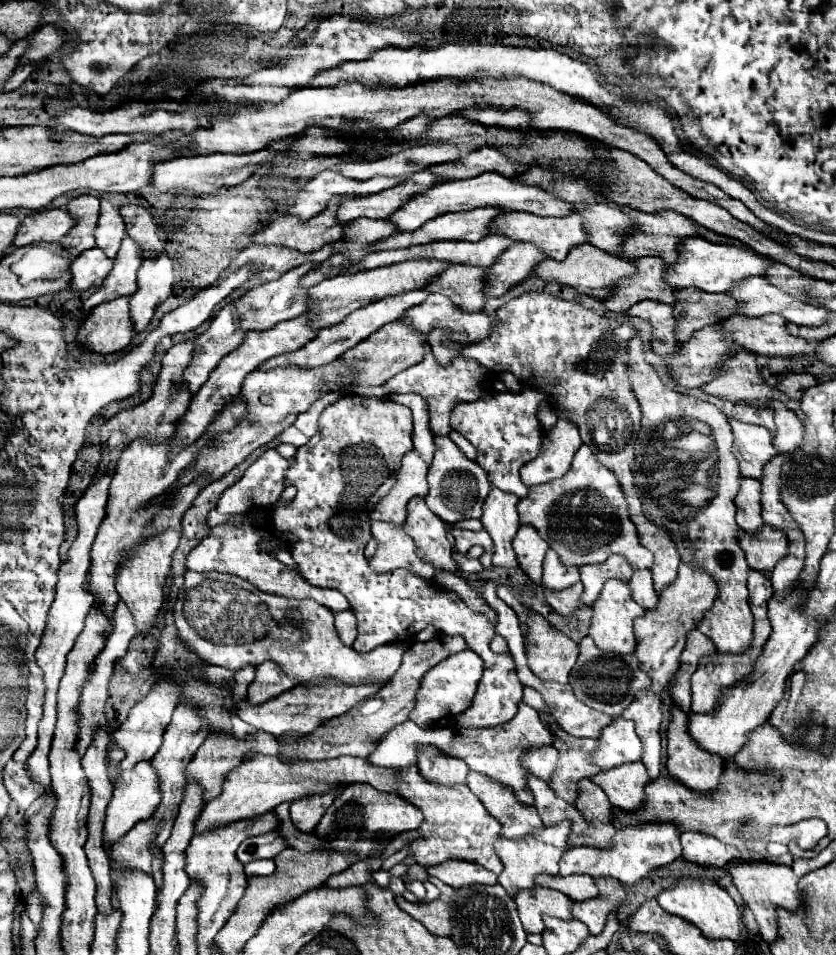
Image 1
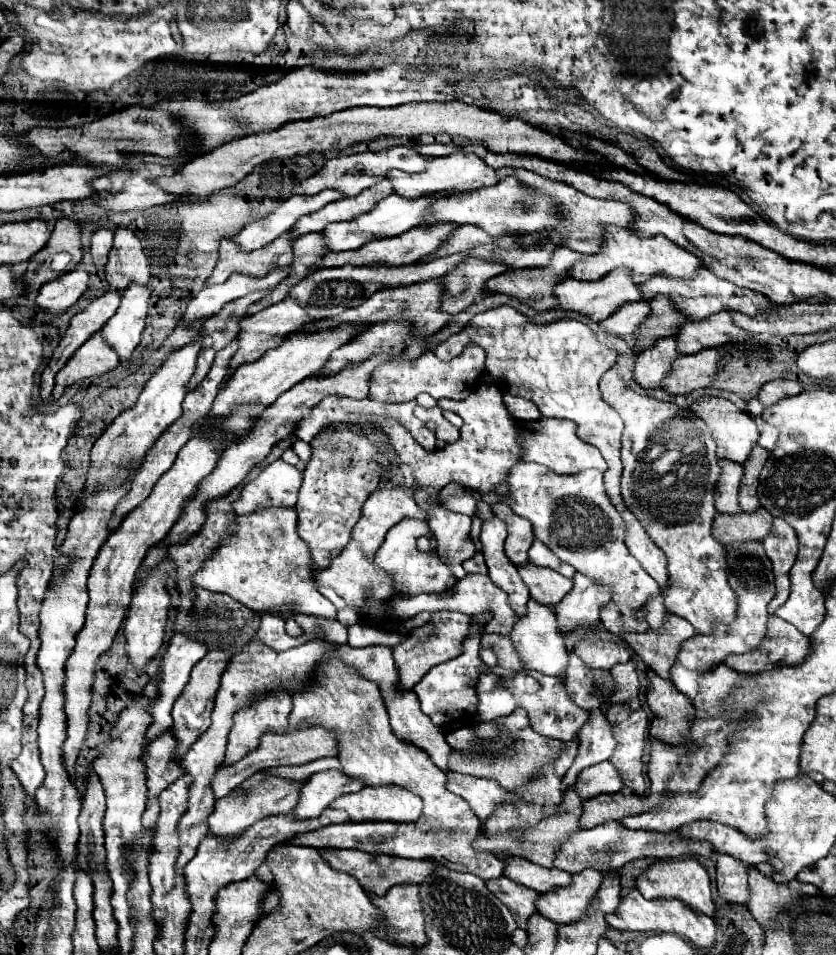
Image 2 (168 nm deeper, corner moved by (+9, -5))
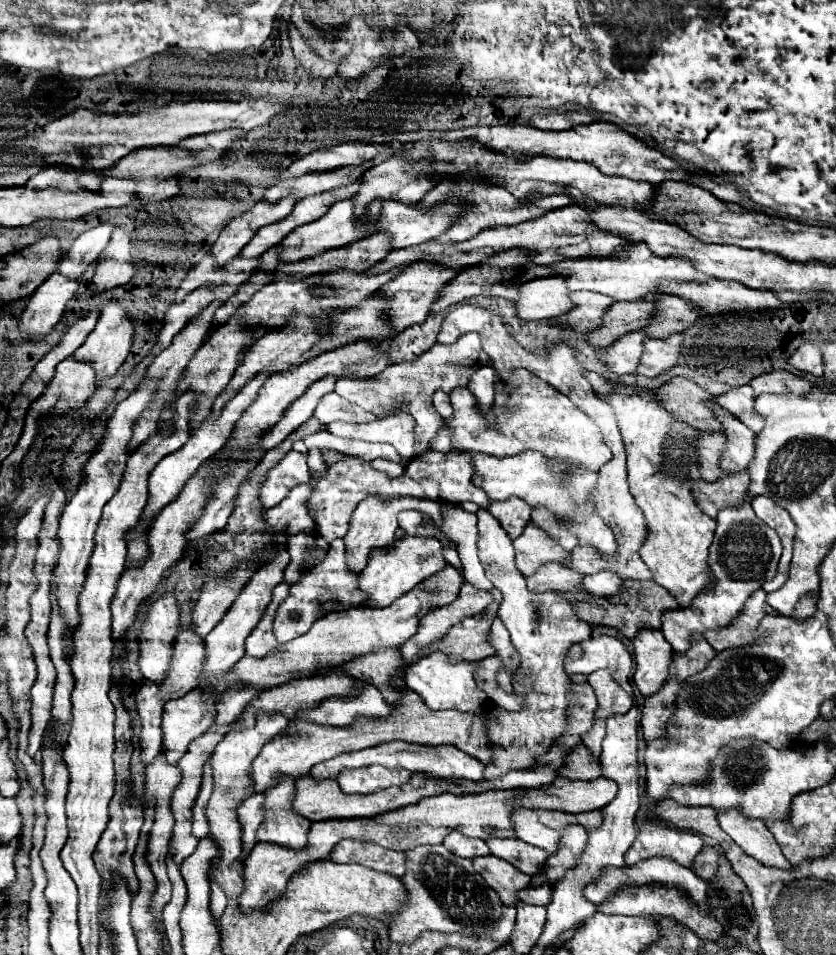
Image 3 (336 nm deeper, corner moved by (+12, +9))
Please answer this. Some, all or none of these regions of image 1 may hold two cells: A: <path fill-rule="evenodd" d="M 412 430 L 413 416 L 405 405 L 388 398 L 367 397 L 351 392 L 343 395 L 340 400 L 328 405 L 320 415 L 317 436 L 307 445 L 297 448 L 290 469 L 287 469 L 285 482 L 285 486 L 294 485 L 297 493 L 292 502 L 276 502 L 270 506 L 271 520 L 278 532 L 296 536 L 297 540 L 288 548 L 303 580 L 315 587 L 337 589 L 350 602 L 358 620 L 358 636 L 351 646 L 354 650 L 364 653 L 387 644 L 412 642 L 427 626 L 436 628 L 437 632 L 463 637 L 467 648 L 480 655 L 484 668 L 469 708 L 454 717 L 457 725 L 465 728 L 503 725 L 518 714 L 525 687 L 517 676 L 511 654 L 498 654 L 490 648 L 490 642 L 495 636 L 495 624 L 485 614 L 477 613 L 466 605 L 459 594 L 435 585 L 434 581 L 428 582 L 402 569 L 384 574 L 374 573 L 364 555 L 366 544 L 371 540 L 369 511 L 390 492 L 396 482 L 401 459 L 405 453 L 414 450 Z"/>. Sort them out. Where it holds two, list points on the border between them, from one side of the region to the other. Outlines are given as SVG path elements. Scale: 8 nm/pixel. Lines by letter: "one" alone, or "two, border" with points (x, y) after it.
A: one

